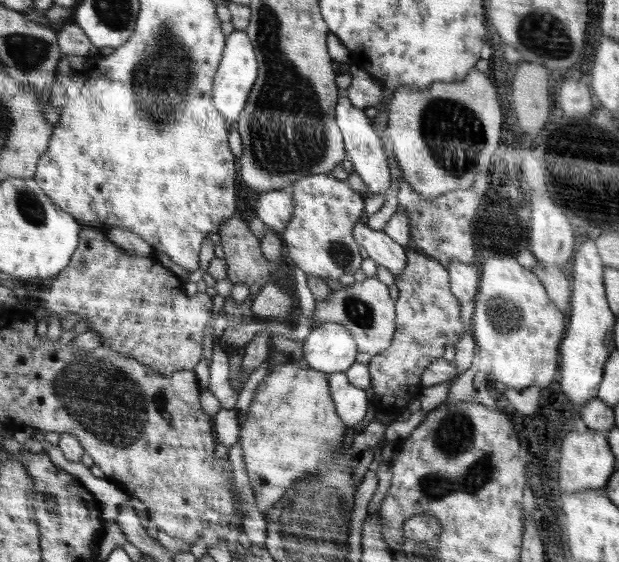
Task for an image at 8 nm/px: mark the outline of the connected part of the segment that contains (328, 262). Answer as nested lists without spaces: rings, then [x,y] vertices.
[[[331,173],[303,177],[290,188],[290,191],[293,215],[285,232],[280,234],[290,266],[297,265],[303,273],[310,273],[324,281],[326,277],[339,280],[345,273],[356,275],[360,271],[362,258],[359,254],[360,247],[351,232],[363,213],[364,198],[351,189],[347,181],[335,179]]]

